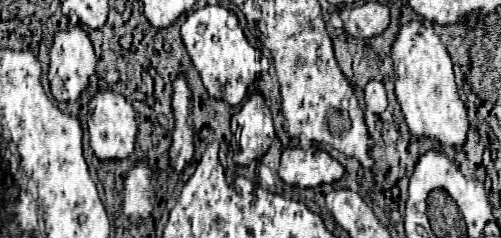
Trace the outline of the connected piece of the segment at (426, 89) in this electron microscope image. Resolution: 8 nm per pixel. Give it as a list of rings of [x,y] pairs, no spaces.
[[[409,22],[393,42],[395,94],[413,136],[425,136],[461,150],[467,140],[469,120],[453,78],[453,64],[447,48],[441,44],[433,26],[427,22]]]

